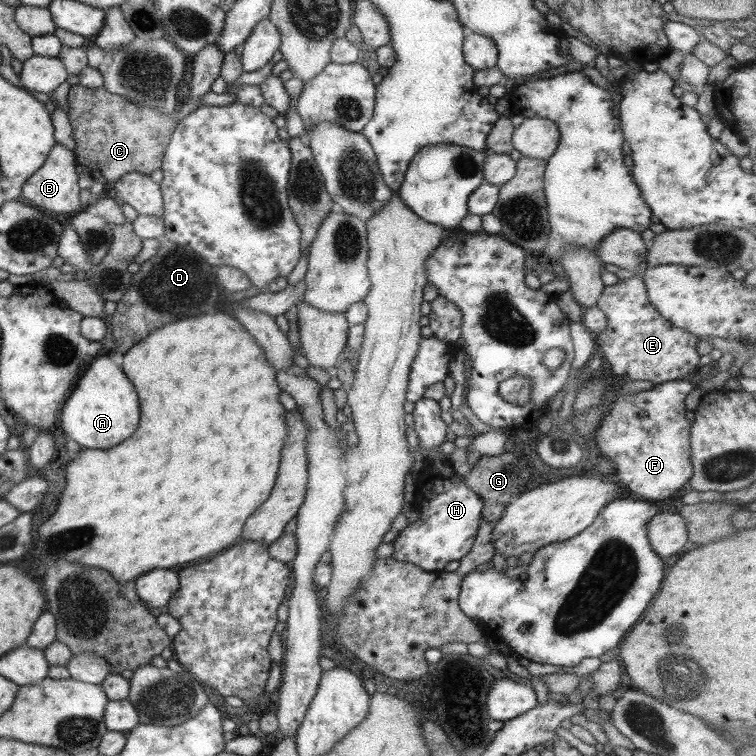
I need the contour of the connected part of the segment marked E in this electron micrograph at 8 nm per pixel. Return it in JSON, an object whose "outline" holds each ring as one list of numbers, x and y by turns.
{"outline":[[643,278,620,280,614,286,604,288,596,307,607,316,607,325,596,336,599,354,616,376,630,380,650,380,654,385,682,378,694,378,701,372,696,352,699,338,678,329,667,321,649,302]]}

